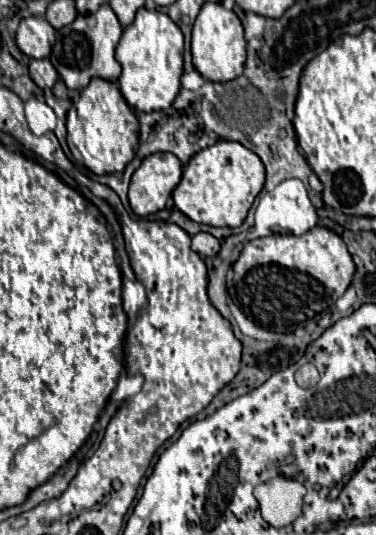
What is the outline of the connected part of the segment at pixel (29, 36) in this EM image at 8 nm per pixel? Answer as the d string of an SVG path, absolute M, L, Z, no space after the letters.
M44 16L24 18L16 32L18 48L30 58L48 58L56 42L56 30Z

